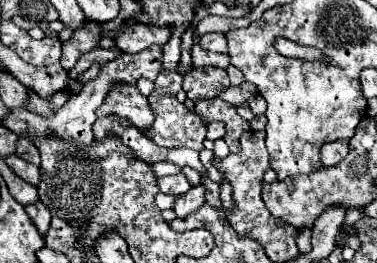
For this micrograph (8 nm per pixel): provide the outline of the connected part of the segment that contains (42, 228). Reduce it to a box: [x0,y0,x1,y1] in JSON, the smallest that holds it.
[26,203,50,237]

